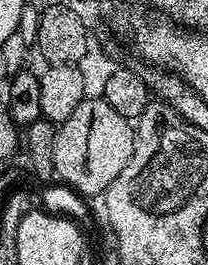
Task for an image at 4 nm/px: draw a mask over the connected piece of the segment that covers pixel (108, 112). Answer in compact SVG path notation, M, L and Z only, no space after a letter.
M87 97L75 105L75 113L56 128L52 174L58 175L64 186L73 188L79 195L104 196L111 181L131 159L135 135L132 122L120 117L104 97Z

